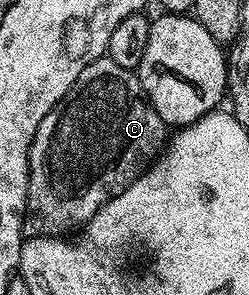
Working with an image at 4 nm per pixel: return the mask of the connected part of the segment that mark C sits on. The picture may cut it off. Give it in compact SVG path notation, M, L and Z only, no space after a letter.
M107 57L86 65L62 101L42 117L42 125L38 125L32 138L28 150L28 206L24 217L27 234L64 237L83 228L106 201L118 197L118 193L126 190L156 162L166 146L164 131L166 125L144 94L136 71L122 69L122 65L114 65Z

